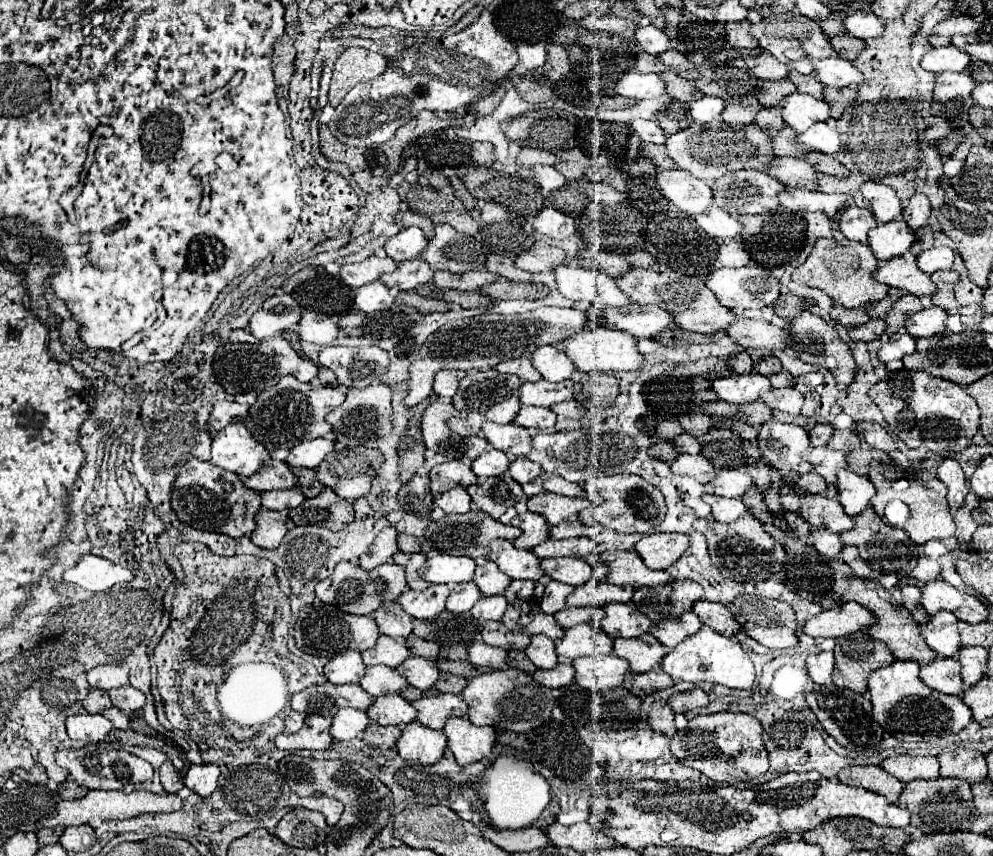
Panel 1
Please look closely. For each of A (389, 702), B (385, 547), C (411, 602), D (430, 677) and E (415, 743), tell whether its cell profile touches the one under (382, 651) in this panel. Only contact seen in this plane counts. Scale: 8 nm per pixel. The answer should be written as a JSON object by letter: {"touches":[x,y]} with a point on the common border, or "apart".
{"A":"apart","B":"apart","C":"apart","D":{"touches":[403,661]},"E":"apart"}

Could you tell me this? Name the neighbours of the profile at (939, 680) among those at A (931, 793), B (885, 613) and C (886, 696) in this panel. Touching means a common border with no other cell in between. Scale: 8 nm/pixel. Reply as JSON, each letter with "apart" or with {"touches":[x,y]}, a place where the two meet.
{"A":"apart","B":{"touches":[928,664]},"C":{"touches":[932,688]}}

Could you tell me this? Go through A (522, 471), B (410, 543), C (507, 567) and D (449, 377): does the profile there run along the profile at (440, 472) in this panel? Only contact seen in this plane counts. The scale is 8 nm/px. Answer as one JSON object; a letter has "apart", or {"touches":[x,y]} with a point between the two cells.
{"A":"apart","B":"apart","C":"apart","D":"apart"}

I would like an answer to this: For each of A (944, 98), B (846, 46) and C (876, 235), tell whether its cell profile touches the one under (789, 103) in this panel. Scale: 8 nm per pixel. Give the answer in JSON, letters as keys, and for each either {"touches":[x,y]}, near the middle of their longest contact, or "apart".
{"A":"apart","B":"apart","C":"apart"}

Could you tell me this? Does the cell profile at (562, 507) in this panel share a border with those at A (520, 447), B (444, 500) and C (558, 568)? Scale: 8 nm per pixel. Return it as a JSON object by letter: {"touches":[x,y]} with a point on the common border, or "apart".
{"A":"apart","B":"apart","C":"apart"}

